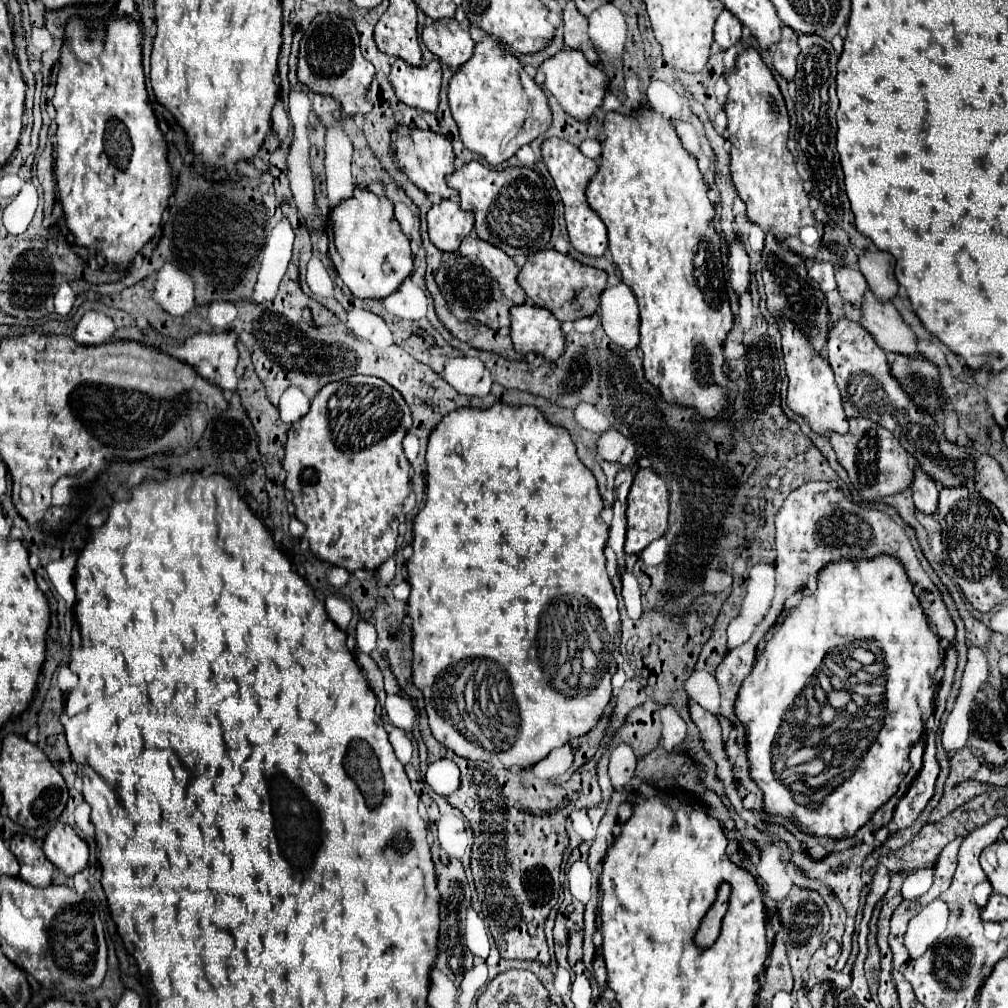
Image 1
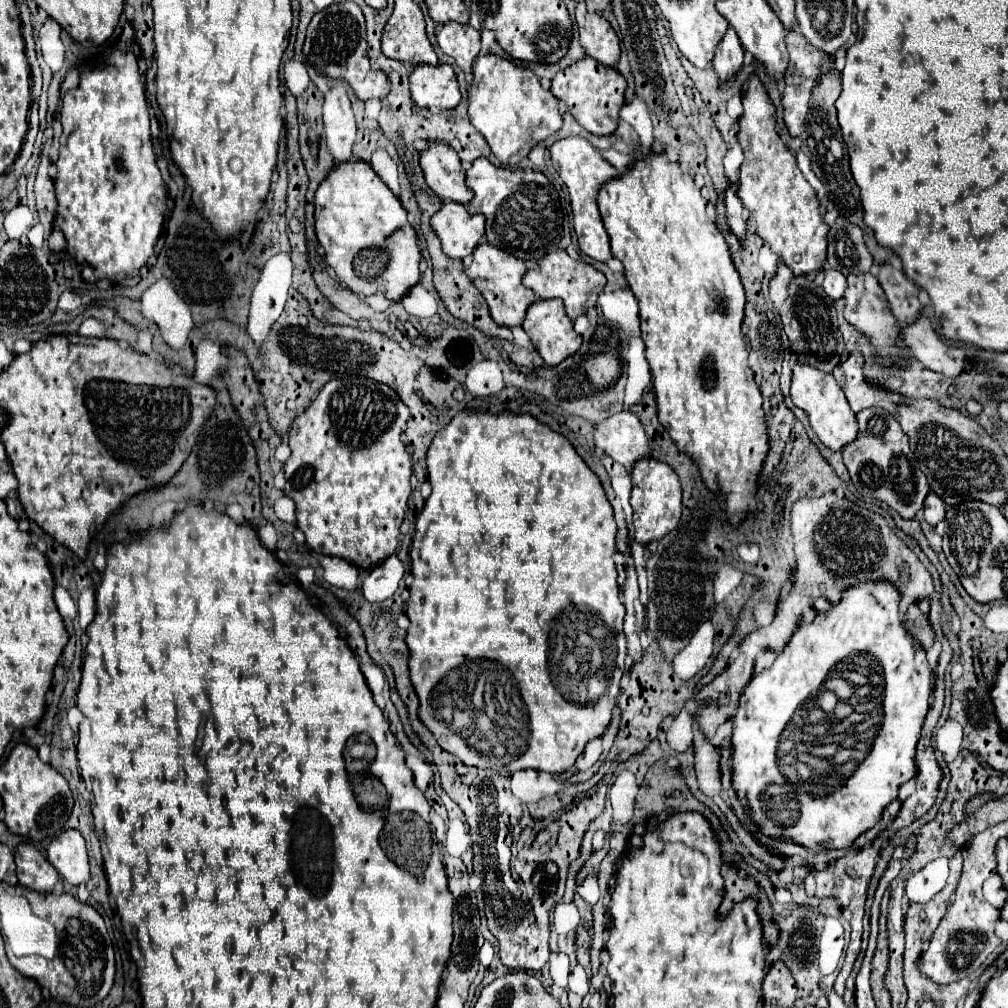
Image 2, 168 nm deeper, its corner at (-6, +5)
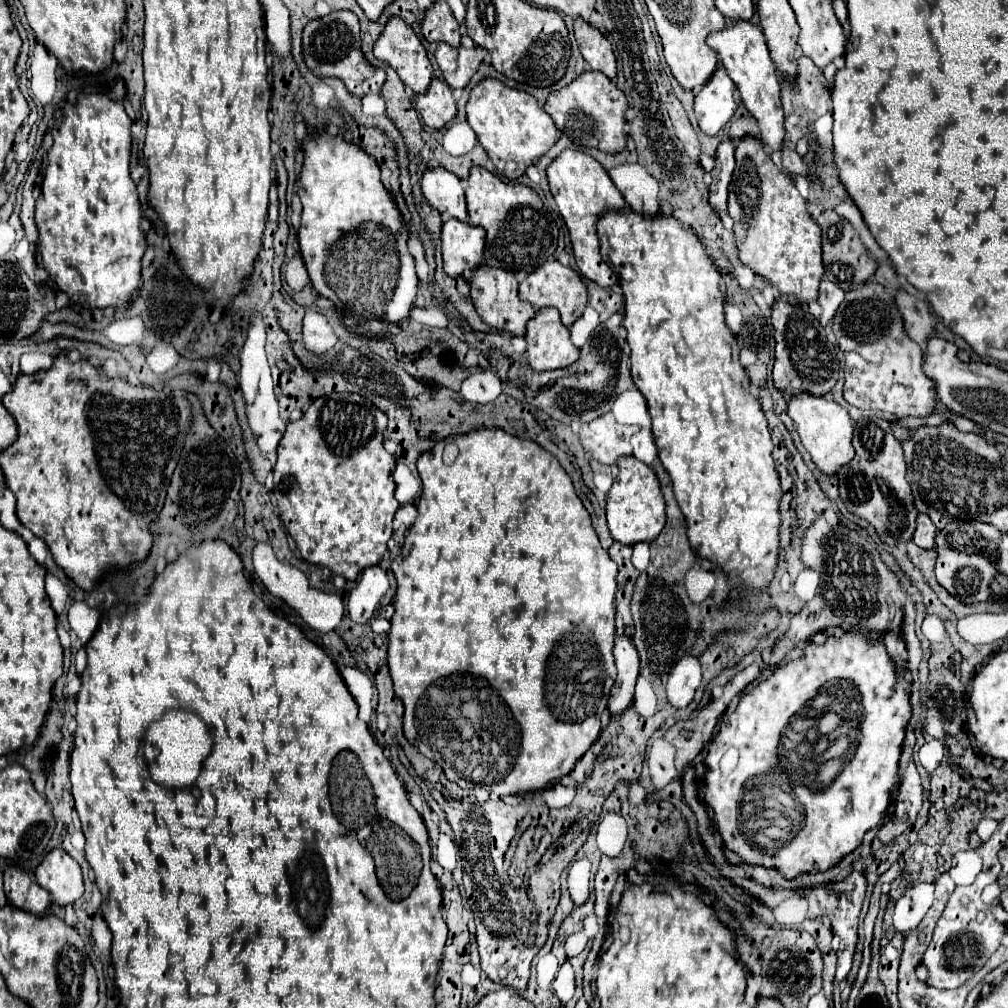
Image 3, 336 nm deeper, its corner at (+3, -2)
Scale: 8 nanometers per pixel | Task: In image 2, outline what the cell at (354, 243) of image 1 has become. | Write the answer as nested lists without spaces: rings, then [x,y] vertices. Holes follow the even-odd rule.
[[[352,162],[334,168],[324,184],[316,190],[316,236],[326,250],[326,262],[334,268],[336,276],[358,294],[376,294],[378,290],[388,300],[400,300],[420,280],[420,248],[416,244],[416,232],[406,220],[406,210],[392,190],[376,176],[366,162]],[[382,252],[386,262],[376,276],[360,276],[354,270],[358,256],[370,258],[370,254]]]

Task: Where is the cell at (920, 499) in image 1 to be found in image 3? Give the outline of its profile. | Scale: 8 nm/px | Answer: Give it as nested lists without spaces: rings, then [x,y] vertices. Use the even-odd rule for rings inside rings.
[[[921,513],[917,517],[917,529],[915,529],[915,535],[913,535],[915,545],[919,545],[921,549],[933,549],[935,547],[935,535],[937,535],[935,525],[931,523],[931,519],[927,515]]]

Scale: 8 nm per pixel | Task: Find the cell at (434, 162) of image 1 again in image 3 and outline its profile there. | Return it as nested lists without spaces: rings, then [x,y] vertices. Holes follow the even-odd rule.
[[[443,167],[429,169],[421,179],[421,187],[429,205],[439,213],[447,213],[459,221],[467,221],[465,191],[457,175],[449,173]]]

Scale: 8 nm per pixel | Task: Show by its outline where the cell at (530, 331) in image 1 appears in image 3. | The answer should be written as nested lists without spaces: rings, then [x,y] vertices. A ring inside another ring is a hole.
[[[547,307],[527,323],[527,353],[533,353],[533,369],[563,369],[579,359],[579,349],[569,339],[569,329],[561,323],[559,311]]]

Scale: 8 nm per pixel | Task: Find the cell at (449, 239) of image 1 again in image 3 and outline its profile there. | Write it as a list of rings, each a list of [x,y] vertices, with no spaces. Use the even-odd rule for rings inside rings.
[[[457,219],[443,223],[441,231],[443,245],[443,269],[451,277],[459,277],[465,271],[475,271],[483,263],[485,231]]]

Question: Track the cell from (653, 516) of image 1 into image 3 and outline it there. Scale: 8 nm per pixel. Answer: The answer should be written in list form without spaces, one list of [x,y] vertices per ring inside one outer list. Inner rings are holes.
[[[633,455],[617,461],[619,473],[607,493],[607,525],[615,541],[623,545],[635,545],[641,541],[653,541],[665,523],[665,503],[659,487],[659,479],[651,467],[635,459]]]

